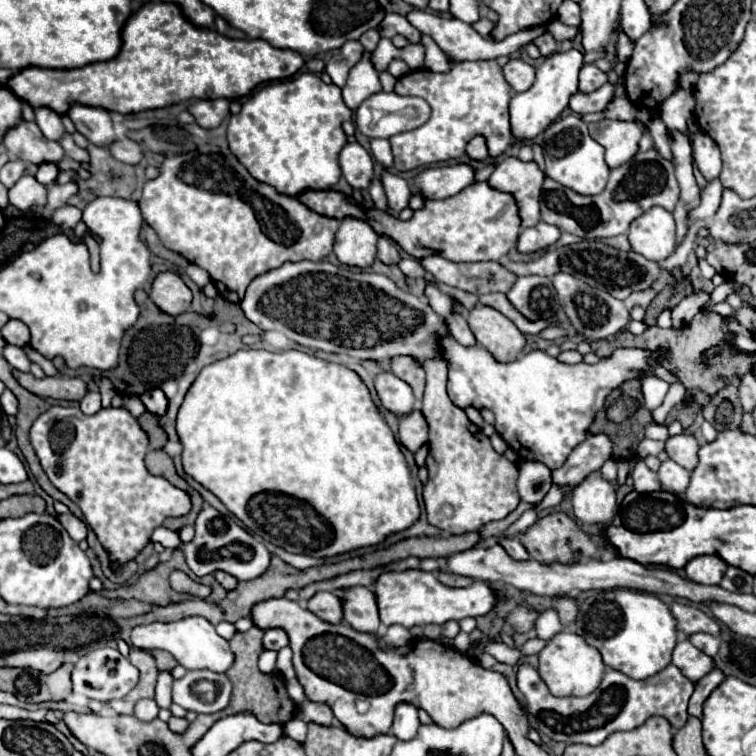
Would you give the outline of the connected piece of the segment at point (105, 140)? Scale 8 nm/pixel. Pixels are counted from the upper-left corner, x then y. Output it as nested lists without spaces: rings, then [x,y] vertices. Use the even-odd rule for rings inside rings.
[[[74,104],[68,116],[76,124],[76,130],[84,134],[94,146],[110,146],[112,142],[118,140],[112,128],[110,114],[102,108],[88,108]]]

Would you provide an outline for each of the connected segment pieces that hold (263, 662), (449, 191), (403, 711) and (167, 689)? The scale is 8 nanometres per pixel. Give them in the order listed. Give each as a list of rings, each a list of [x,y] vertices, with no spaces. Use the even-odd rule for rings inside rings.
[[[264,650],[264,652],[260,654],[258,668],[260,668],[264,674],[272,674],[272,672],[274,672],[274,666],[276,666],[276,652]]]
[[[468,164],[426,168],[414,178],[412,194],[422,196],[424,200],[450,198],[470,184],[474,184],[474,170]]]
[[[398,704],[392,724],[392,736],[398,740],[412,740],[418,732],[418,710],[412,704]]]
[[[162,672],[158,676],[154,700],[160,708],[170,708],[170,704],[172,704],[172,682],[174,682],[174,678],[170,676],[170,672]]]

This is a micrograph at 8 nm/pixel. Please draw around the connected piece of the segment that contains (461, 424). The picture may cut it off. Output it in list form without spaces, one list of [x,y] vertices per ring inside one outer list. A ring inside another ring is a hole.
[[[426,360],[426,390],[422,400],[422,414],[430,428],[430,452],[426,458],[428,482],[424,486],[424,506],[428,522],[450,534],[476,532],[490,520],[508,516],[520,502],[516,480],[518,466],[506,456],[498,454],[490,444],[488,436],[482,434],[464,414],[456,408],[446,394],[448,368],[444,360]]]

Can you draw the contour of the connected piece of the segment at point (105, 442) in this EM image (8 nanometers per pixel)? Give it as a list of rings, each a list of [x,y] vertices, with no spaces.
[[[52,406],[32,424],[30,442],[48,480],[74,504],[78,504],[96,538],[104,550],[108,550],[110,568],[116,576],[126,562],[134,560],[146,548],[154,528],[162,526],[168,516],[184,516],[192,508],[186,492],[180,492],[180,488],[168,484],[168,480],[152,476],[146,470],[144,456],[148,452],[148,436],[144,436],[144,430],[136,424],[136,418],[124,408],[110,406],[94,416],[86,416],[74,406]]]

